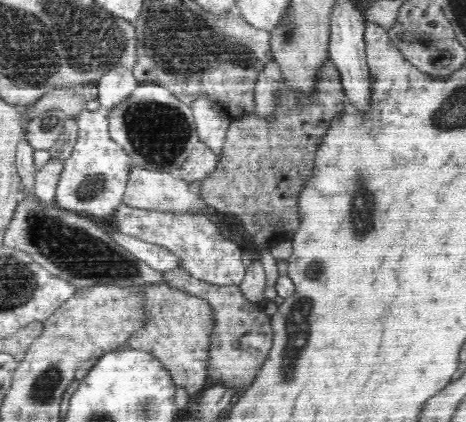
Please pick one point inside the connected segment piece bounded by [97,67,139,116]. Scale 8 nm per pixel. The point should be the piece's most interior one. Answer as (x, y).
(115, 85)

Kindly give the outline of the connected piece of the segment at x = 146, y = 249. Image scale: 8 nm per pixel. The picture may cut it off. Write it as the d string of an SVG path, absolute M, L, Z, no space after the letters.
M104 219L104 221L110 223L109 236L112 237L112 241L130 252L130 255L134 256L134 258L148 264L149 268L161 271L163 274L170 272L170 270L176 270L176 268L184 269L182 263L180 263L180 256L172 254L166 248L147 244L139 240L139 238L123 234L118 227L114 226L112 219Z

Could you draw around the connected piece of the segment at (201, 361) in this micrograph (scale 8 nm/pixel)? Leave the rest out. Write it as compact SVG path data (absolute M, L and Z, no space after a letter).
M165 281L146 287L145 292L147 294L145 324L142 330L134 332L134 335L126 340L124 347L142 349L158 357L169 370L176 388L184 387L194 398L209 385L206 361L209 360L211 330L215 325L214 313L206 300L176 290Z

